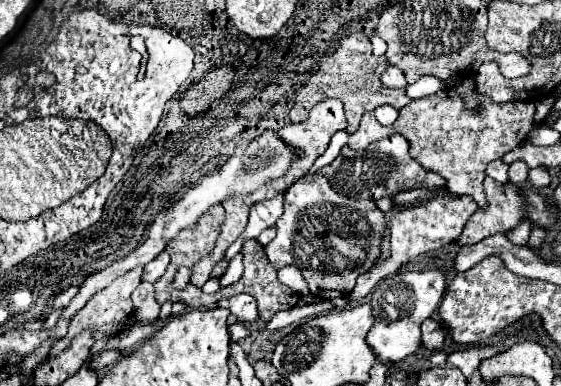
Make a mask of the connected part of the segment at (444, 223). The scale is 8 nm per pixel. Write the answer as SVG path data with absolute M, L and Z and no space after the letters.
M437 195L435 199L431 199L427 203L421 203L421 205L397 211L397 215L393 215L391 223L389 223L389 227L391 227L391 251L389 251L389 257L383 263L373 265L367 273L357 277L357 285L347 295L347 301L349 303L357 303L363 297L367 297L371 293L371 289L379 283L379 273L381 273L381 277L391 275L391 273L395 273L403 265L403 261L411 261L417 255L439 250L456 240L462 233L469 217L473 215L473 211L475 211L475 201L469 195L463 195L463 197Z

